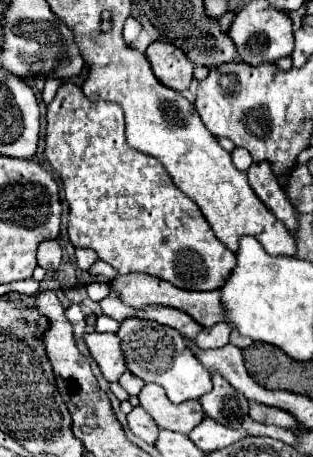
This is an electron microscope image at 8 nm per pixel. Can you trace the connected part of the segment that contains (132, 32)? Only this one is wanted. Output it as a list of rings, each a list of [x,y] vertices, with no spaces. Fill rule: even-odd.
[[[129,16],[127,20],[125,20],[125,28],[123,28],[123,36],[125,36],[125,42],[127,44],[131,44],[137,36],[139,36],[139,32],[141,32],[141,22],[139,22],[139,18],[135,18],[135,16]]]

